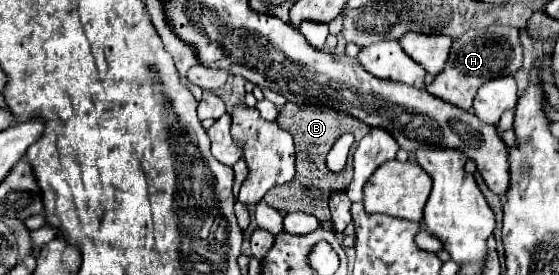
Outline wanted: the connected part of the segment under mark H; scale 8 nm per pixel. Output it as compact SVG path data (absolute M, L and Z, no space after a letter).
M489 26L485 30L467 30L461 38L455 40L455 48L451 48L451 56L447 60L447 68L435 76L435 80L427 86L427 92L449 100L451 104L471 110L473 98L481 84L509 76L521 68L523 62L523 48L519 40L521 30L515 26Z

